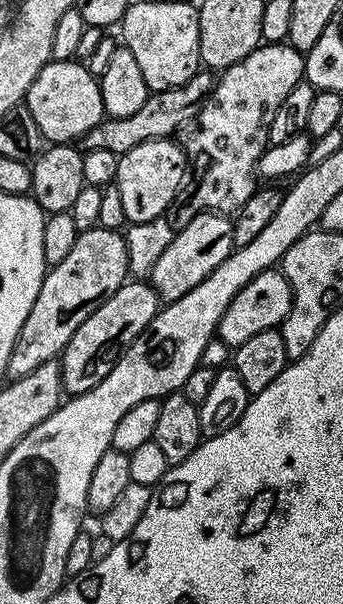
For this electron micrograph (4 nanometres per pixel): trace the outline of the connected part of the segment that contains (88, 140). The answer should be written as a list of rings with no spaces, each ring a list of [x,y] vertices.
[[[199,71],[192,75],[192,79],[188,79],[188,83],[180,83],[180,87],[159,93],[151,92],[141,113],[131,117],[103,119],[99,125],[92,127],[92,131],[88,131],[80,139],[81,148],[86,151],[95,149],[98,153],[121,155],[132,151],[132,147],[140,147],[140,143],[173,138],[200,112],[202,104],[210,98],[210,92],[214,90],[215,80],[213,72]]]

